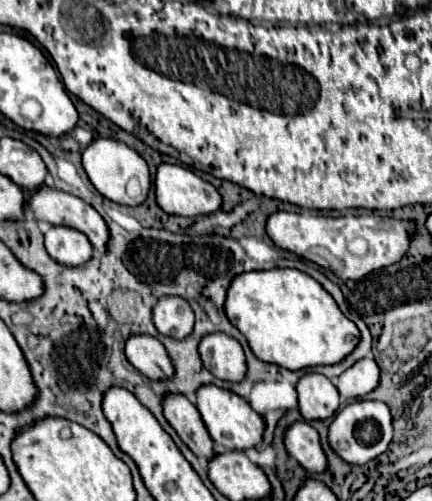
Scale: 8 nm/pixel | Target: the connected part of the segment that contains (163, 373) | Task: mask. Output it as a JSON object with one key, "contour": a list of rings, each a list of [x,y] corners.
{"contour":[[[146,334],[128,336],[124,352],[128,362],[144,376],[154,380],[172,376],[172,362],[168,362],[168,354],[162,342],[154,336],[146,336]]]}

